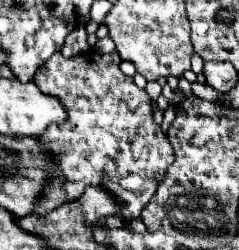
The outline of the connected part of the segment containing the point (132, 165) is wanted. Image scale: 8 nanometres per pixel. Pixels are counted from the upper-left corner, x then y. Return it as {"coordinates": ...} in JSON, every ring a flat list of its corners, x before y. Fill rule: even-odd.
{"coordinates":[[86,51,70,59,62,53,52,55,36,71,34,83,40,91,62,99,70,113,66,123,52,125,40,137,64,173,44,189,42,199,62,193,66,181,70,181,70,199,78,199,90,185,100,185,124,203,122,219,136,219,166,177,166,169,174,163,174,149,162,127,154,121,148,93,120,71,118,53,102,55,96,51]]}

